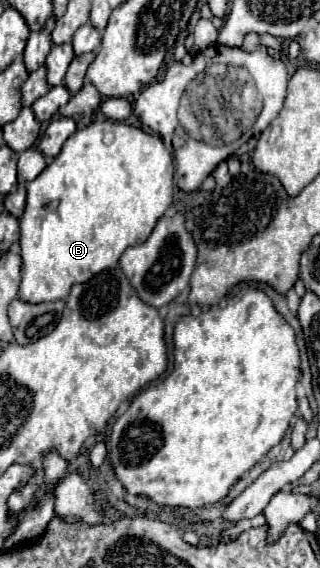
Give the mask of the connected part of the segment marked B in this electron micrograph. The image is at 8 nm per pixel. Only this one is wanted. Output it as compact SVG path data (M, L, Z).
M103 120L103 122L93 122L83 130L77 130L73 136L69 136L65 140L65 146L61 148L61 154L27 186L27 206L25 206L25 214L21 218L21 258L23 258L23 280L19 286L19 298L31 304L39 304L39 302L51 302L51 300L65 300L69 296L69 290L73 284L79 282L87 282L89 278L93 278L95 274L99 274L101 270L109 270L115 268L121 254L135 244L141 244L149 238L149 234L153 232L157 220L165 214L165 210L169 208L171 200L173 200L173 158L171 152L165 148L165 144L161 142L161 138L157 134L147 134L139 128L133 128L129 124L123 122L115 122L115 120Z

